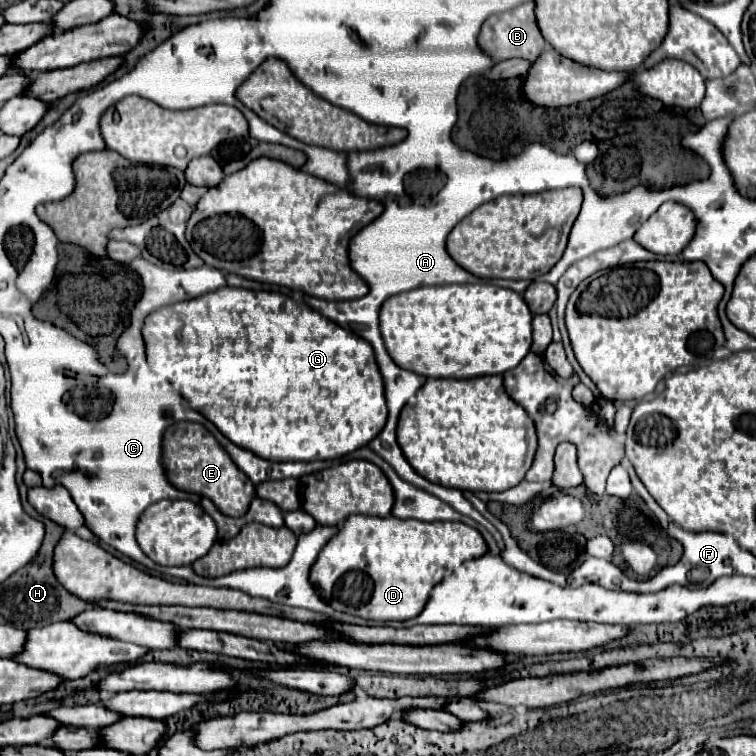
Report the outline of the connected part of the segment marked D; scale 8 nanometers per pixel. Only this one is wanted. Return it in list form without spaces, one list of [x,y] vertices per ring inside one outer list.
[[[350,515],[314,561],[310,569],[310,583],[314,585],[322,601],[330,603],[330,607],[336,611],[350,613],[370,621],[406,621],[422,611],[436,581],[450,573],[452,567],[458,567],[468,559],[484,555],[486,549],[488,547],[482,535],[464,523],[454,521],[424,523],[414,519],[398,519],[392,515],[390,517]]]

